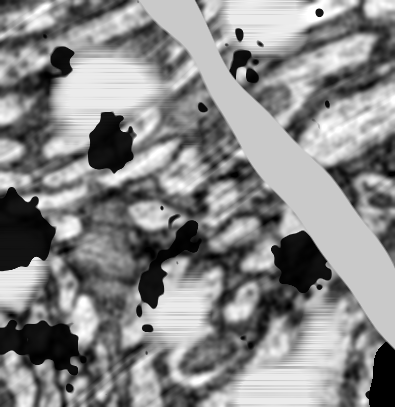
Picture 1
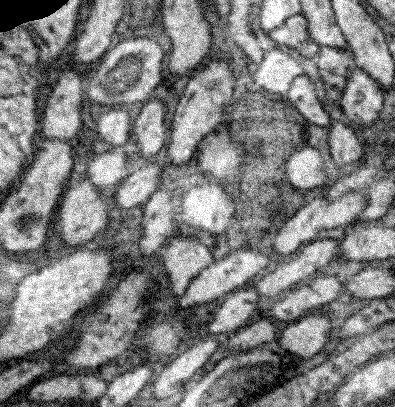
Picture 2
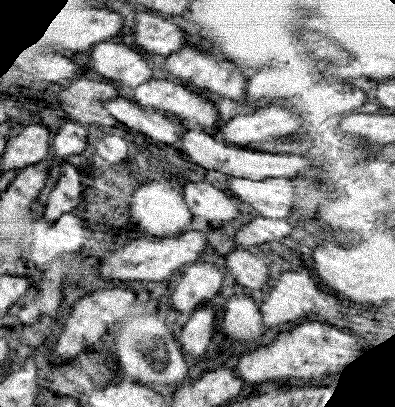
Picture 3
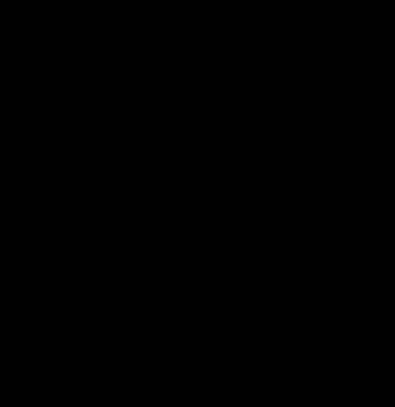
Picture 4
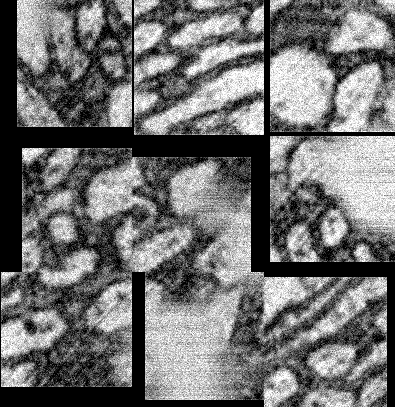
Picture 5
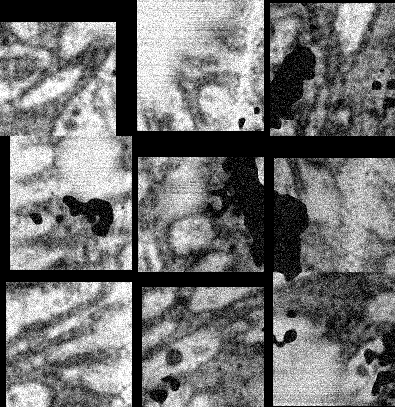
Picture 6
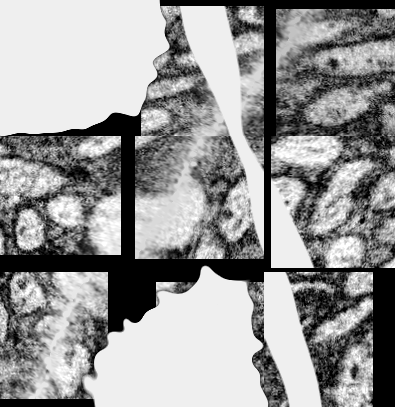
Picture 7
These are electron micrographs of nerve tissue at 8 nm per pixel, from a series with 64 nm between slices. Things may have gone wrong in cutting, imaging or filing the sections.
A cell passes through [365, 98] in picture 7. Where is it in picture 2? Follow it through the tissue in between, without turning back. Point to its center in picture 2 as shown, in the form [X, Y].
[180, 262]

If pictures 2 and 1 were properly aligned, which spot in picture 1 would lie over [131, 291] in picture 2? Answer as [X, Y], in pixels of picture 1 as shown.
[292, 107]

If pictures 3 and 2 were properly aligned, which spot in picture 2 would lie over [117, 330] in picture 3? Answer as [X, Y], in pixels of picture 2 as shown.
[153, 57]

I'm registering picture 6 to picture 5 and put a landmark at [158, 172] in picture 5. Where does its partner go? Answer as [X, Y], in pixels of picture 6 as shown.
[45, 26]

